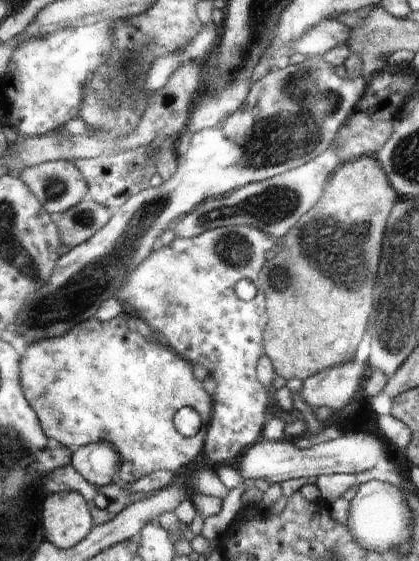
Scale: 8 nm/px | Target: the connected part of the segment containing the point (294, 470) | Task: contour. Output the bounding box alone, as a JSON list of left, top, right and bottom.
[238,433,384,484]

